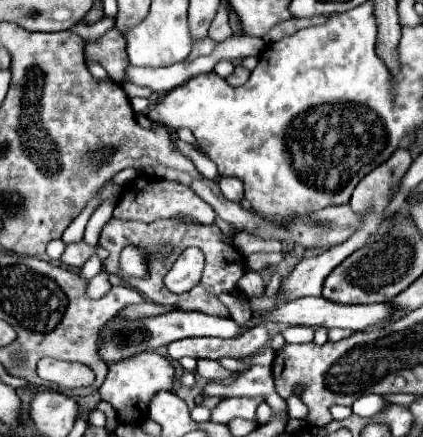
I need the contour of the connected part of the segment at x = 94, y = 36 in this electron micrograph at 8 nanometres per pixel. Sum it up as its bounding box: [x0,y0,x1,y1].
[70,17,115,41]

